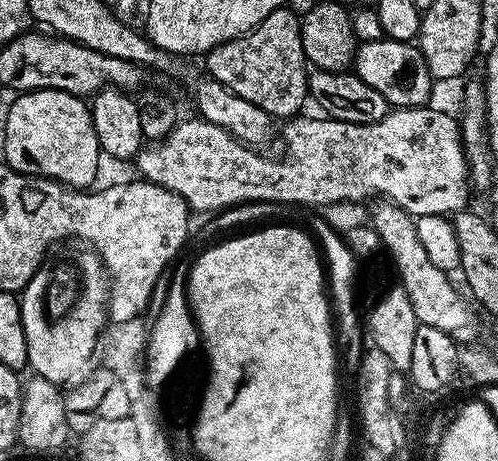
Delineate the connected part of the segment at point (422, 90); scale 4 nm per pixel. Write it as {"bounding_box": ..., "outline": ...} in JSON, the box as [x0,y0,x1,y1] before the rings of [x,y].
{"bounding_box":[352,38,432,108],"outline":[[[383,38],[358,44],[352,68],[358,77],[372,86],[372,90],[380,90],[380,94],[384,94],[387,105],[394,108],[420,108],[429,101],[426,99],[430,96],[432,77],[417,43]]]}

